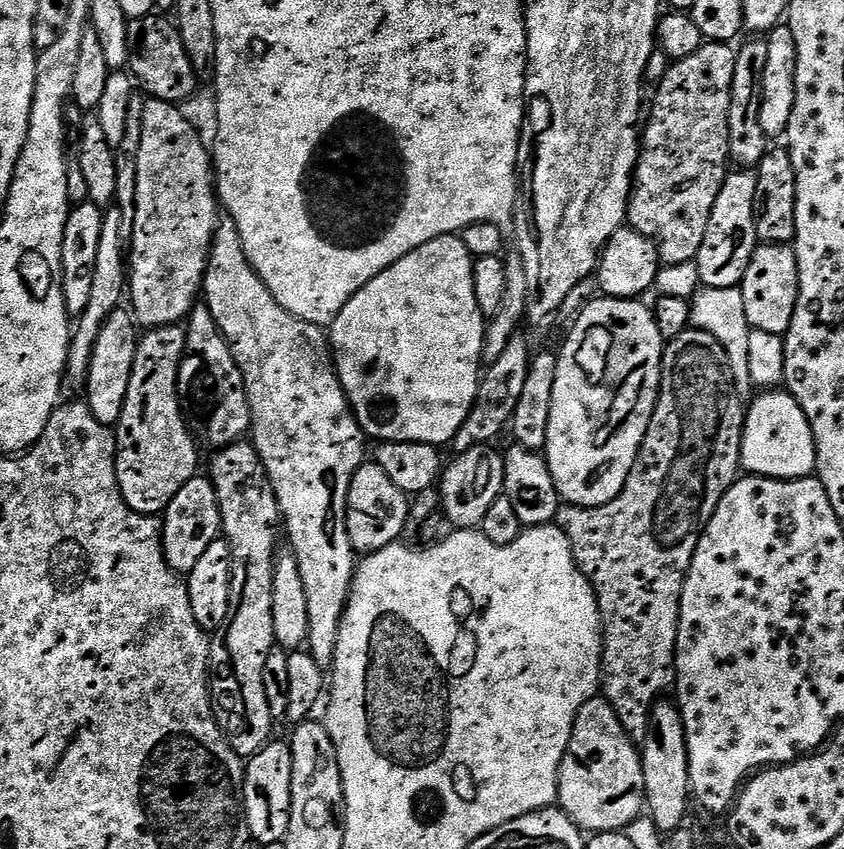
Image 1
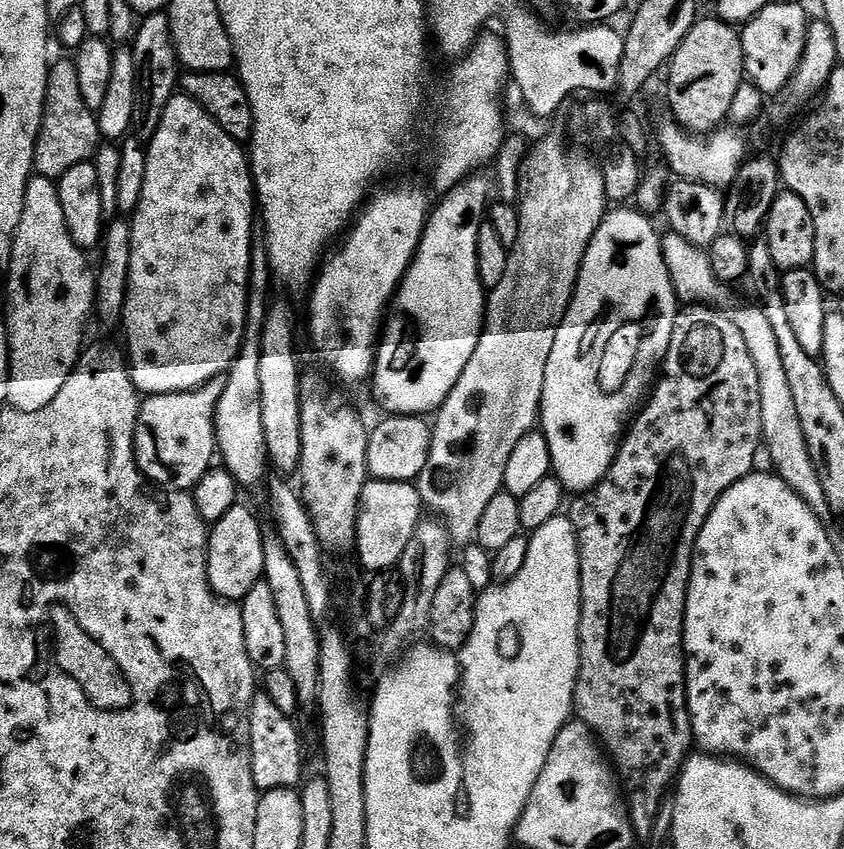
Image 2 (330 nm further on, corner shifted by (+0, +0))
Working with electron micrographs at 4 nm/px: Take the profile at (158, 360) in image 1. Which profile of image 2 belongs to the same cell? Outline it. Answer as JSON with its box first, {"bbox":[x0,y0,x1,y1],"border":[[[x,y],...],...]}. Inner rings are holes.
{"bbox":[136,375,227,490],"border":[[[227,375],[216,376],[195,392],[148,396],[141,403],[136,425],[136,462],[153,485],[161,484],[164,490],[192,490],[213,467],[218,456],[216,407],[222,398],[222,390],[226,390],[227,381]]]}

